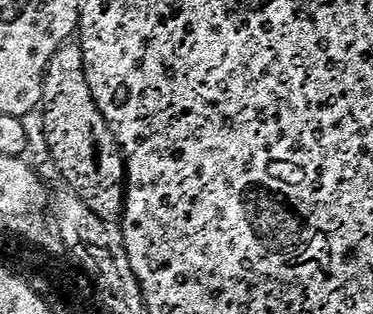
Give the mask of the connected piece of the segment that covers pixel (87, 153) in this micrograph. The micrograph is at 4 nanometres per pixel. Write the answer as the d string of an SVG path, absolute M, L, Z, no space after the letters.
M65 45L50 61L48 73L44 76L44 135L48 138L48 151L60 170L64 183L86 203L98 217L116 221L124 213L124 192L126 190L126 164L124 152L121 151L111 129L106 125L94 97L90 93L90 85L84 72L84 54L78 45Z

